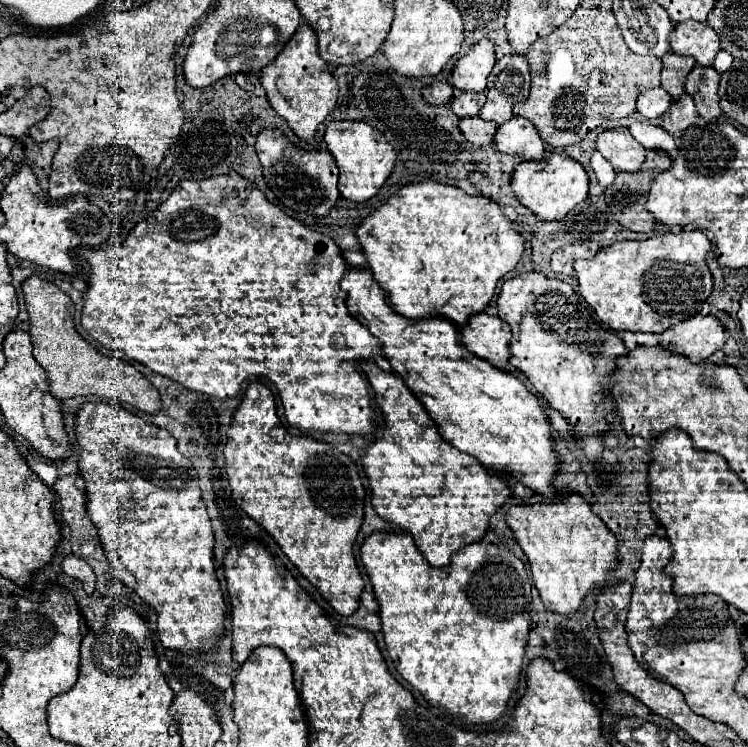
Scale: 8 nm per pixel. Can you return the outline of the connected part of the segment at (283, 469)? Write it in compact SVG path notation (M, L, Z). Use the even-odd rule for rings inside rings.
M254 381L246 389L242 405L232 417L224 455L226 473L238 507L274 537L282 553L298 567L298 571L320 591L320 595L340 615L354 615L360 607L360 595L364 591L364 579L356 565L352 547L364 521L364 485L350 457L340 453L330 443L290 435L276 415L272 391L260 381Z

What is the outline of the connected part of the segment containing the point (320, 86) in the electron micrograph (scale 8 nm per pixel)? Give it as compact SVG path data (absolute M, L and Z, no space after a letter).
M302 23L294 37L286 43L280 55L262 69L260 81L266 89L266 97L272 109L284 117L294 131L294 135L306 143L314 139L318 125L326 119L326 115L334 109L338 99L338 85L336 79L330 75L328 65L320 59L316 51L316 35L308 23Z

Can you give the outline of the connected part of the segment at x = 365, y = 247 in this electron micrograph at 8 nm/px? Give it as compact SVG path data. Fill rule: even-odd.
M420 181L402 187L388 203L358 225L356 235L374 279L384 289L396 313L408 319L444 317L458 327L464 327L472 315L488 307L496 283L516 267L524 253L522 233L512 227L494 201L482 195L468 195L458 187L438 181Z

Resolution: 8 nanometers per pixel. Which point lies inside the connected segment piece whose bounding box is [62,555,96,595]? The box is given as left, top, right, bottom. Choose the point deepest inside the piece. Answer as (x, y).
(74, 566)

